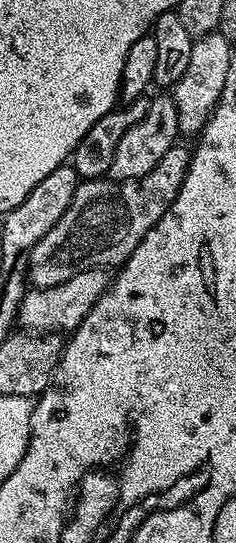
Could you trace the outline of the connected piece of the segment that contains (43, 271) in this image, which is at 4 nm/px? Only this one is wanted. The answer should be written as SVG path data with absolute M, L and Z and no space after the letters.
M175 144L142 178L126 182L97 178L94 182L82 181L63 216L51 232L47 232L28 251L27 278L34 287L54 286L80 270L116 267L128 258L139 240L158 222L185 179L191 157L190 147Z

